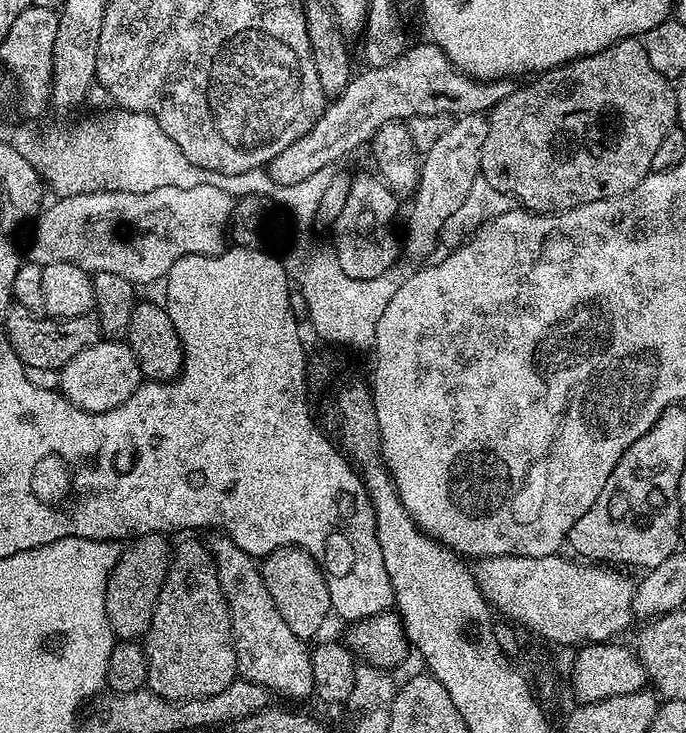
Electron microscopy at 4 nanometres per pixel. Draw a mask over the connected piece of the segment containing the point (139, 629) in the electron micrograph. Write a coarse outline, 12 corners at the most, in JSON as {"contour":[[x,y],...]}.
{"contour":[[167,535],[120,549],[104,613],[120,642],[147,633],[170,559]]}

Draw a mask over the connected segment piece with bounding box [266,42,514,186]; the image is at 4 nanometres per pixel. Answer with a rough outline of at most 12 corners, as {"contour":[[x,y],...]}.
{"contour":[[438,45],[353,75],[266,166],[298,186],[415,116],[491,112],[511,79],[475,80]]}

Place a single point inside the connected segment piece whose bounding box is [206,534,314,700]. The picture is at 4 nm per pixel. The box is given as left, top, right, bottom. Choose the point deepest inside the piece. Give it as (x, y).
(268, 653)

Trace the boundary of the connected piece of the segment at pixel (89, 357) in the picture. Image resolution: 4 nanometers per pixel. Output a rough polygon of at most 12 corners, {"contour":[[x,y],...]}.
{"contour":[[97,340],[58,372],[83,412],[114,410],[141,383],[127,343]]}

